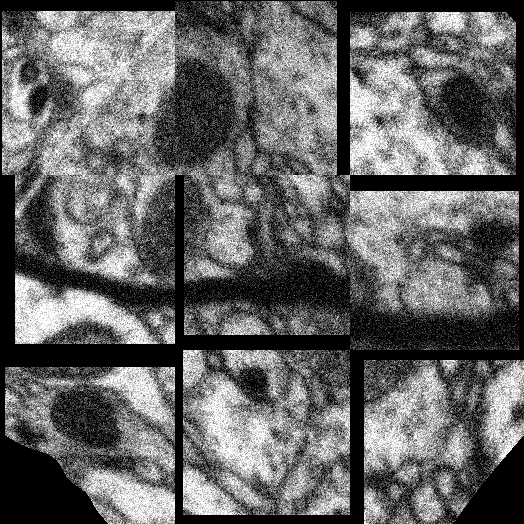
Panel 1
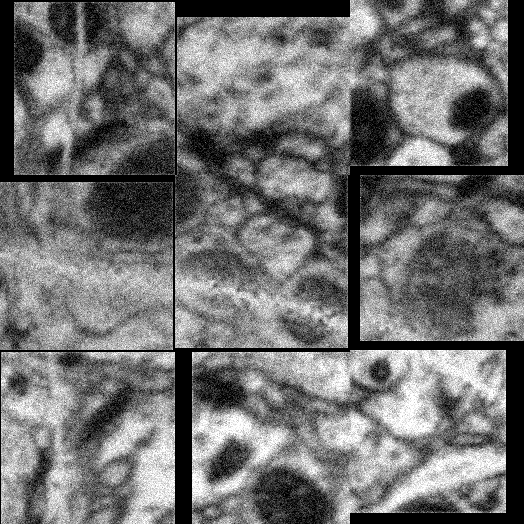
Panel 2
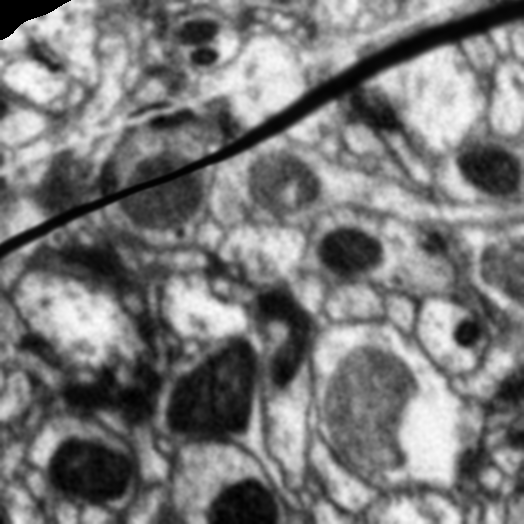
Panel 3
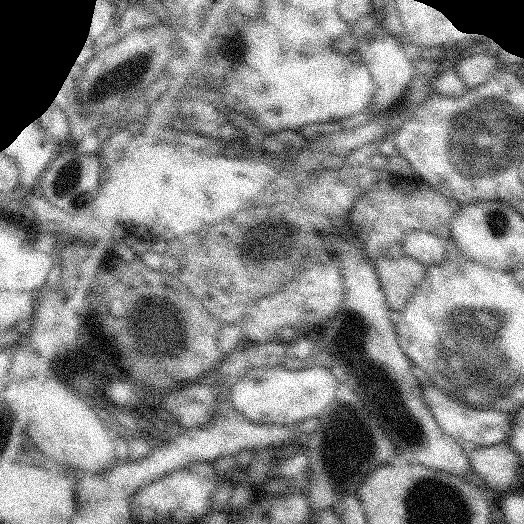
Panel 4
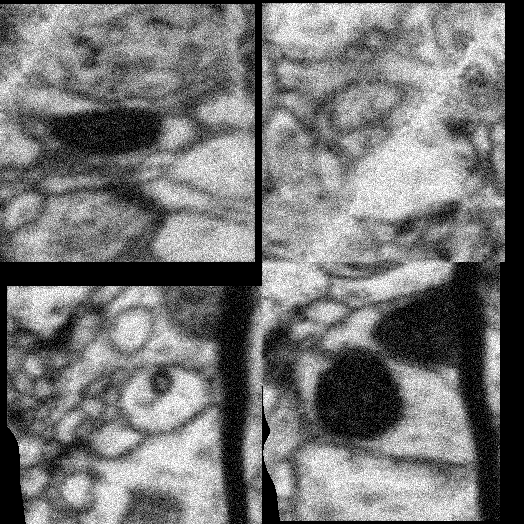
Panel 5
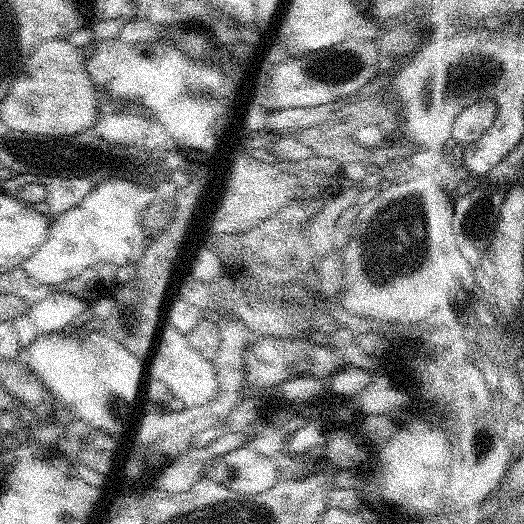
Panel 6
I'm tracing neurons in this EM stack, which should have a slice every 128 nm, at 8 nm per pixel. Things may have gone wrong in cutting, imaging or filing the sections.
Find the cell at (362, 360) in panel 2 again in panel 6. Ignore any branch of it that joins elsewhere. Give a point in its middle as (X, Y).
(101, 381)

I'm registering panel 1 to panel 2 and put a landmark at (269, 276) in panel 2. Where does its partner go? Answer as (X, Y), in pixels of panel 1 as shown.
(202, 249)

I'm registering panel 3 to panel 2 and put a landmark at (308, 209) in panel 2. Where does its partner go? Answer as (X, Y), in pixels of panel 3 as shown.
(244, 300)

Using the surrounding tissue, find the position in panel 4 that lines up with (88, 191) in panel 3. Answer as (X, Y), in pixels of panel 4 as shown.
(95, 371)

